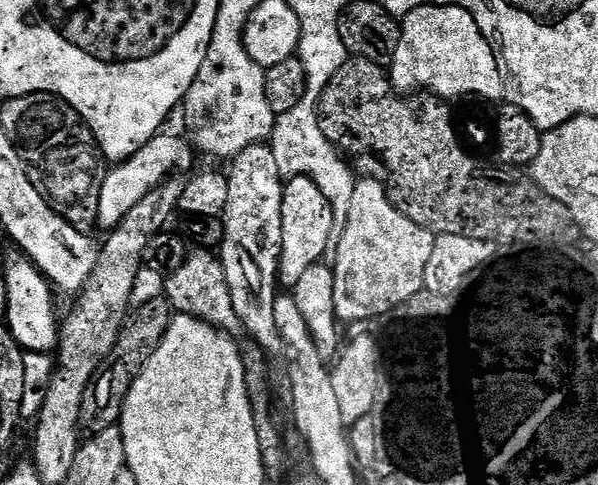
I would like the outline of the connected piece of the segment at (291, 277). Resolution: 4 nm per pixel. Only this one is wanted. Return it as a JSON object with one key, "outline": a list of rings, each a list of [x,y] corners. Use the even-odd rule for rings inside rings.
{"outline":[[[292,177],[282,191],[282,261],[278,265],[281,284],[292,287],[308,272],[308,267],[319,264],[335,240],[334,212],[310,177]]]}

